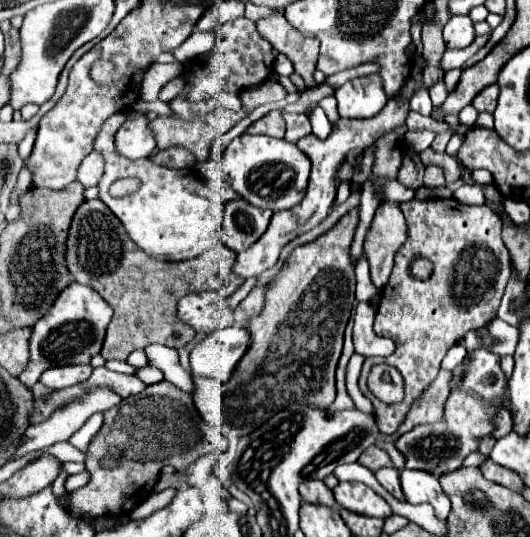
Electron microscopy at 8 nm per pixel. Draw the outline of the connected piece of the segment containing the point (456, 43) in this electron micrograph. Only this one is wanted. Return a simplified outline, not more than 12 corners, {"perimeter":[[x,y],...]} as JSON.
{"perimeter":[[450,17],[444,25],[448,49],[464,49],[474,41],[470,17]]}

